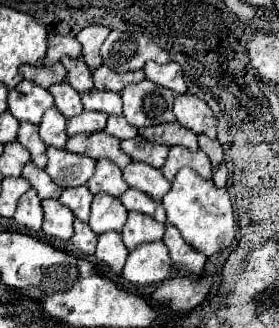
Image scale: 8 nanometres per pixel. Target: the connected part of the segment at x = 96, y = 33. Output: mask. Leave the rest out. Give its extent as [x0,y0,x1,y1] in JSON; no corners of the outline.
[77,26,109,70]

